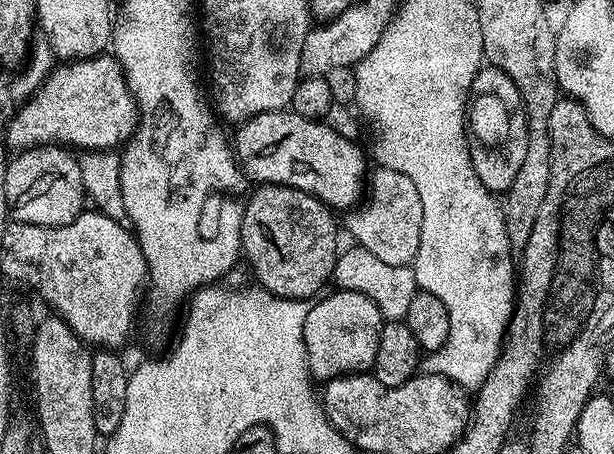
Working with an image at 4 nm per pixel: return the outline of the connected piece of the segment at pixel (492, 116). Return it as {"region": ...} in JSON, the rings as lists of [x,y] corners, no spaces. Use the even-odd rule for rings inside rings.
{"region":[[[484,64],[473,79],[466,130],[467,143],[471,146],[473,171],[477,171],[477,179],[481,179],[481,183],[489,190],[507,190],[525,159],[527,116],[513,79],[509,79],[509,75],[505,75],[505,71],[495,65]]]}

